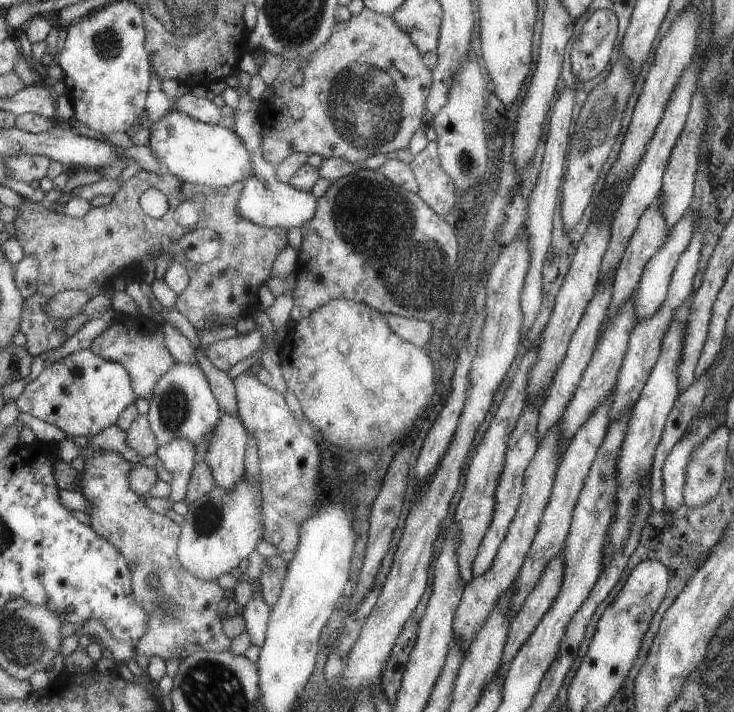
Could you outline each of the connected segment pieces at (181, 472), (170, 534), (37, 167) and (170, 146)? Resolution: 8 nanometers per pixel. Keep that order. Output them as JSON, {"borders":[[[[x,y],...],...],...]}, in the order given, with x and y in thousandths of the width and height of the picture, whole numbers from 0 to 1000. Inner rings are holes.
{"borders":[[[[238,617],[214,632],[213,638],[223,652],[222,657],[234,666],[230,678],[234,684],[230,705],[245,704],[255,697],[259,671],[268,654],[264,646],[266,628],[251,618]]],[[[155,633],[132,635],[117,649],[112,663],[110,688],[124,704],[119,722],[125,739],[136,751],[155,764],[177,792],[181,809],[183,843],[202,862],[204,883],[188,900],[159,899],[147,879],[135,869],[117,874],[105,889],[108,895],[124,890],[136,896],[146,909],[144,917],[161,933],[184,921],[215,921],[223,928],[251,926],[268,914],[315,912],[315,897],[305,889],[304,871],[297,858],[307,827],[294,816],[266,812],[244,789],[243,767],[248,740],[230,726],[206,719],[177,685],[180,652]],[[202,809],[215,809],[215,826],[202,823]]],[[[27,218],[11,221],[10,236],[15,250],[41,258],[46,253],[56,254],[57,250],[67,249],[71,228],[59,218]]],[[[244,156],[226,157],[204,180],[202,204],[225,240],[253,257],[283,263],[313,263],[346,243],[335,201],[316,183],[286,176]]]]}

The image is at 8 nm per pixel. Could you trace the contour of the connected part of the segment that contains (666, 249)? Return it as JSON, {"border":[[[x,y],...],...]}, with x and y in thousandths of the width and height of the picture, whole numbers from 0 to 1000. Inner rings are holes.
{"border":[[[932,301],[932,306],[911,323],[911,331],[906,343],[896,351],[892,361],[881,369],[880,378],[876,381],[875,393],[871,396],[869,407],[865,410],[865,438],[868,442],[868,455],[877,448],[890,445],[894,435],[902,428],[910,402],[914,396],[916,385],[921,378],[926,360],[935,353],[937,343],[941,340],[944,326],[948,317],[948,302]]]}

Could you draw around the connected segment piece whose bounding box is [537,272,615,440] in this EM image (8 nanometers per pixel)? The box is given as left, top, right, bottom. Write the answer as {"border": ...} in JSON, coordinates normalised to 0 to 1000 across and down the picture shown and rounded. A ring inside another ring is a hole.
{"border":[[[826,383],[819,388],[816,397],[812,402],[811,410],[808,412],[807,420],[797,434],[796,442],[790,449],[787,462],[782,466],[778,473],[774,493],[771,494],[770,503],[764,507],[759,522],[753,528],[753,537],[748,545],[745,559],[743,560],[741,569],[738,570],[732,612],[737,618],[753,600],[767,587],[770,574],[774,572],[777,562],[787,546],[793,525],[801,515],[807,500],[809,499],[812,483],[819,469],[819,459],[827,447],[830,428],[834,420],[837,409],[835,397],[838,390],[837,383]]]}

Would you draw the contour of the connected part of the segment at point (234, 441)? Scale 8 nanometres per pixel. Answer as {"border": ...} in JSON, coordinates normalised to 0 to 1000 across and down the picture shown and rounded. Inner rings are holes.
{"border":[[[302,581],[298,598],[286,612],[283,639],[278,646],[290,664],[294,684],[316,690],[334,671],[332,632],[335,604],[324,583]]]}

